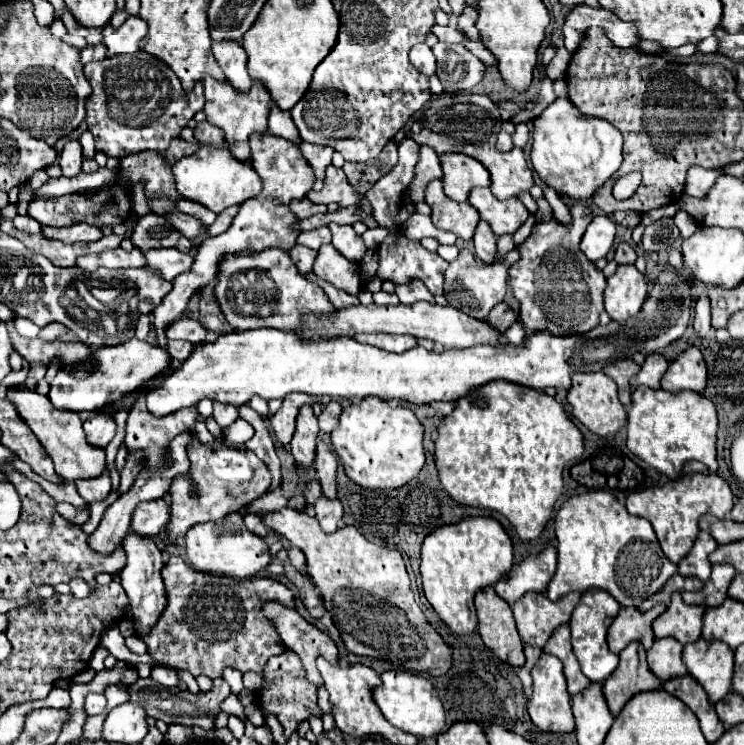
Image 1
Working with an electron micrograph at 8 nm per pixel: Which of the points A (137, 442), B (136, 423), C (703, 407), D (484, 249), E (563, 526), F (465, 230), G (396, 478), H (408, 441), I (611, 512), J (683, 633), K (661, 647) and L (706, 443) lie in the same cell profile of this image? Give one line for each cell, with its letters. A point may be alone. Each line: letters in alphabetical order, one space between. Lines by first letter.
A B
C L
D
E I
F
G H
J
K

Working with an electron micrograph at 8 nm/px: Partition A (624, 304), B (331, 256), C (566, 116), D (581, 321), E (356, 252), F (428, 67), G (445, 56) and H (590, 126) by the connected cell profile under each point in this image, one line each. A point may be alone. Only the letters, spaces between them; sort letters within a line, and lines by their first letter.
A
B
C H
D
E
F
G

